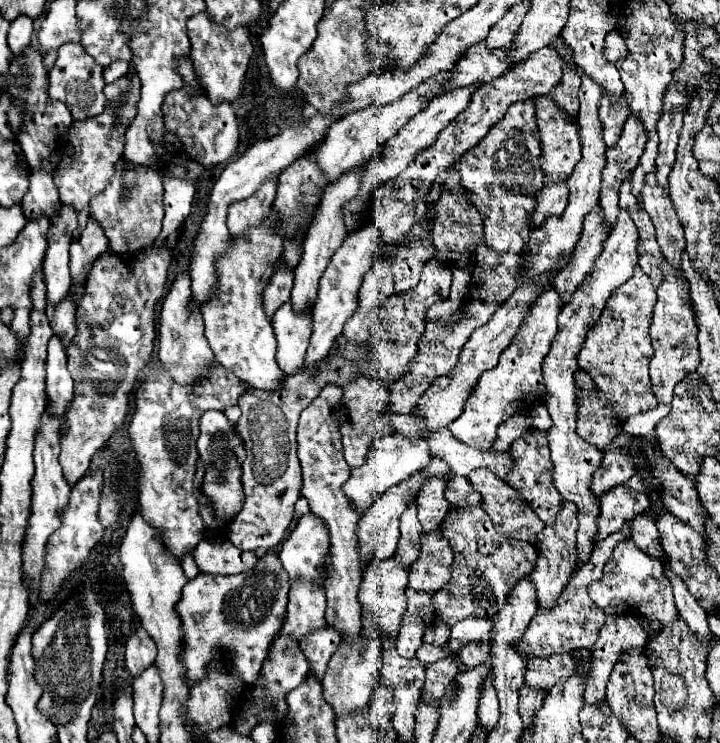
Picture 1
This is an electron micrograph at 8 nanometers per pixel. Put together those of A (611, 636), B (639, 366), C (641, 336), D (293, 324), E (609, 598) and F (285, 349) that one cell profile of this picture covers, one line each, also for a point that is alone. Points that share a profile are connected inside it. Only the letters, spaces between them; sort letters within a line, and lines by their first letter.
A
B C
D F
E

